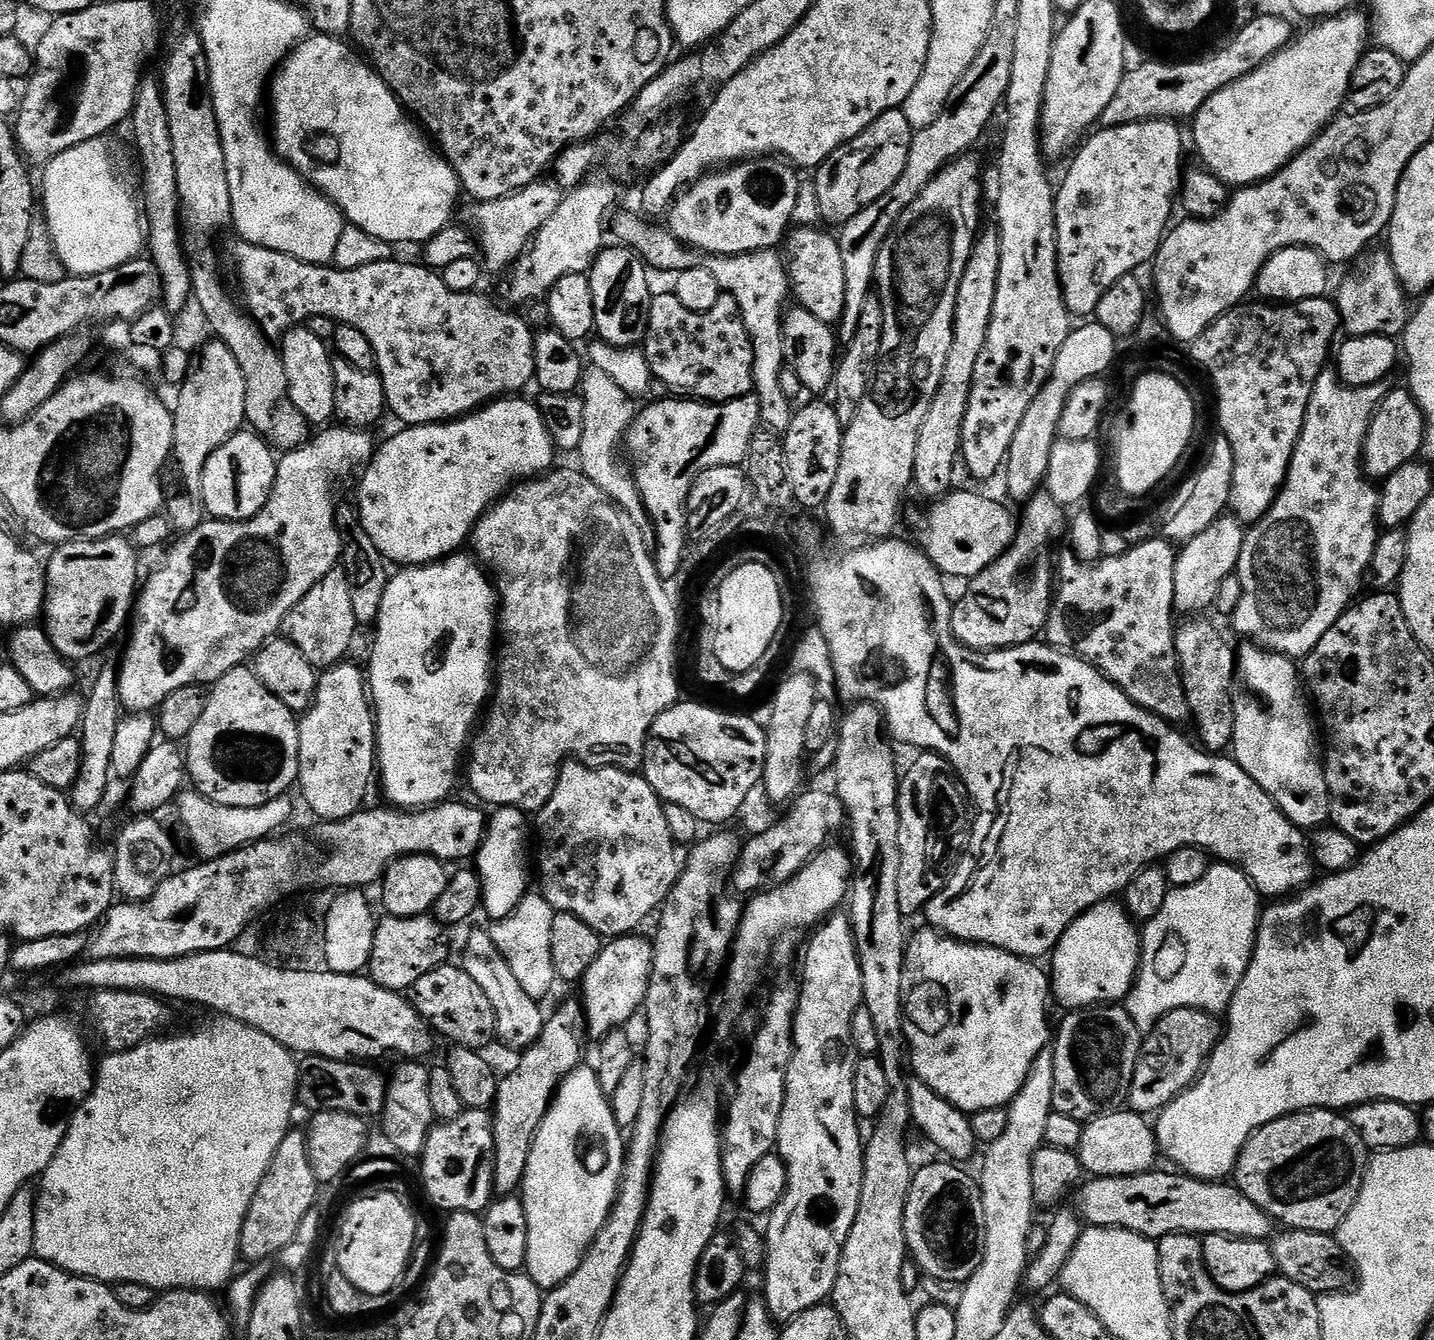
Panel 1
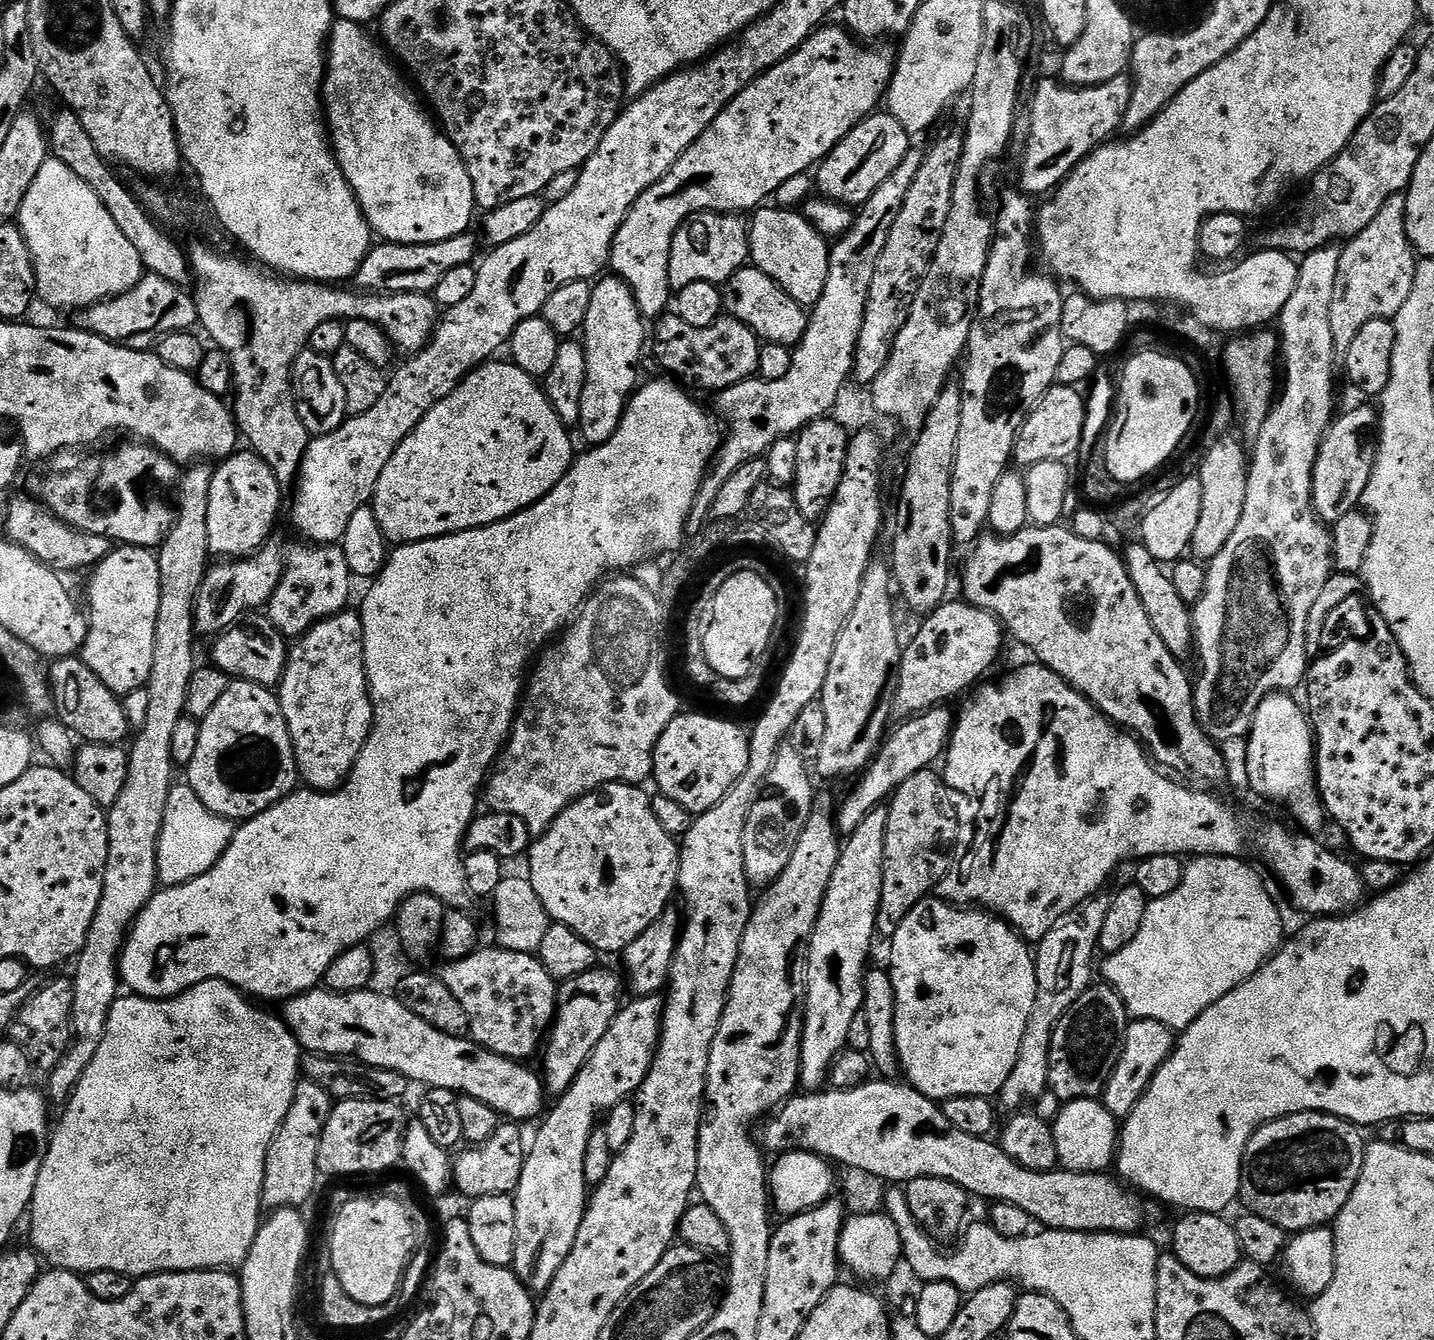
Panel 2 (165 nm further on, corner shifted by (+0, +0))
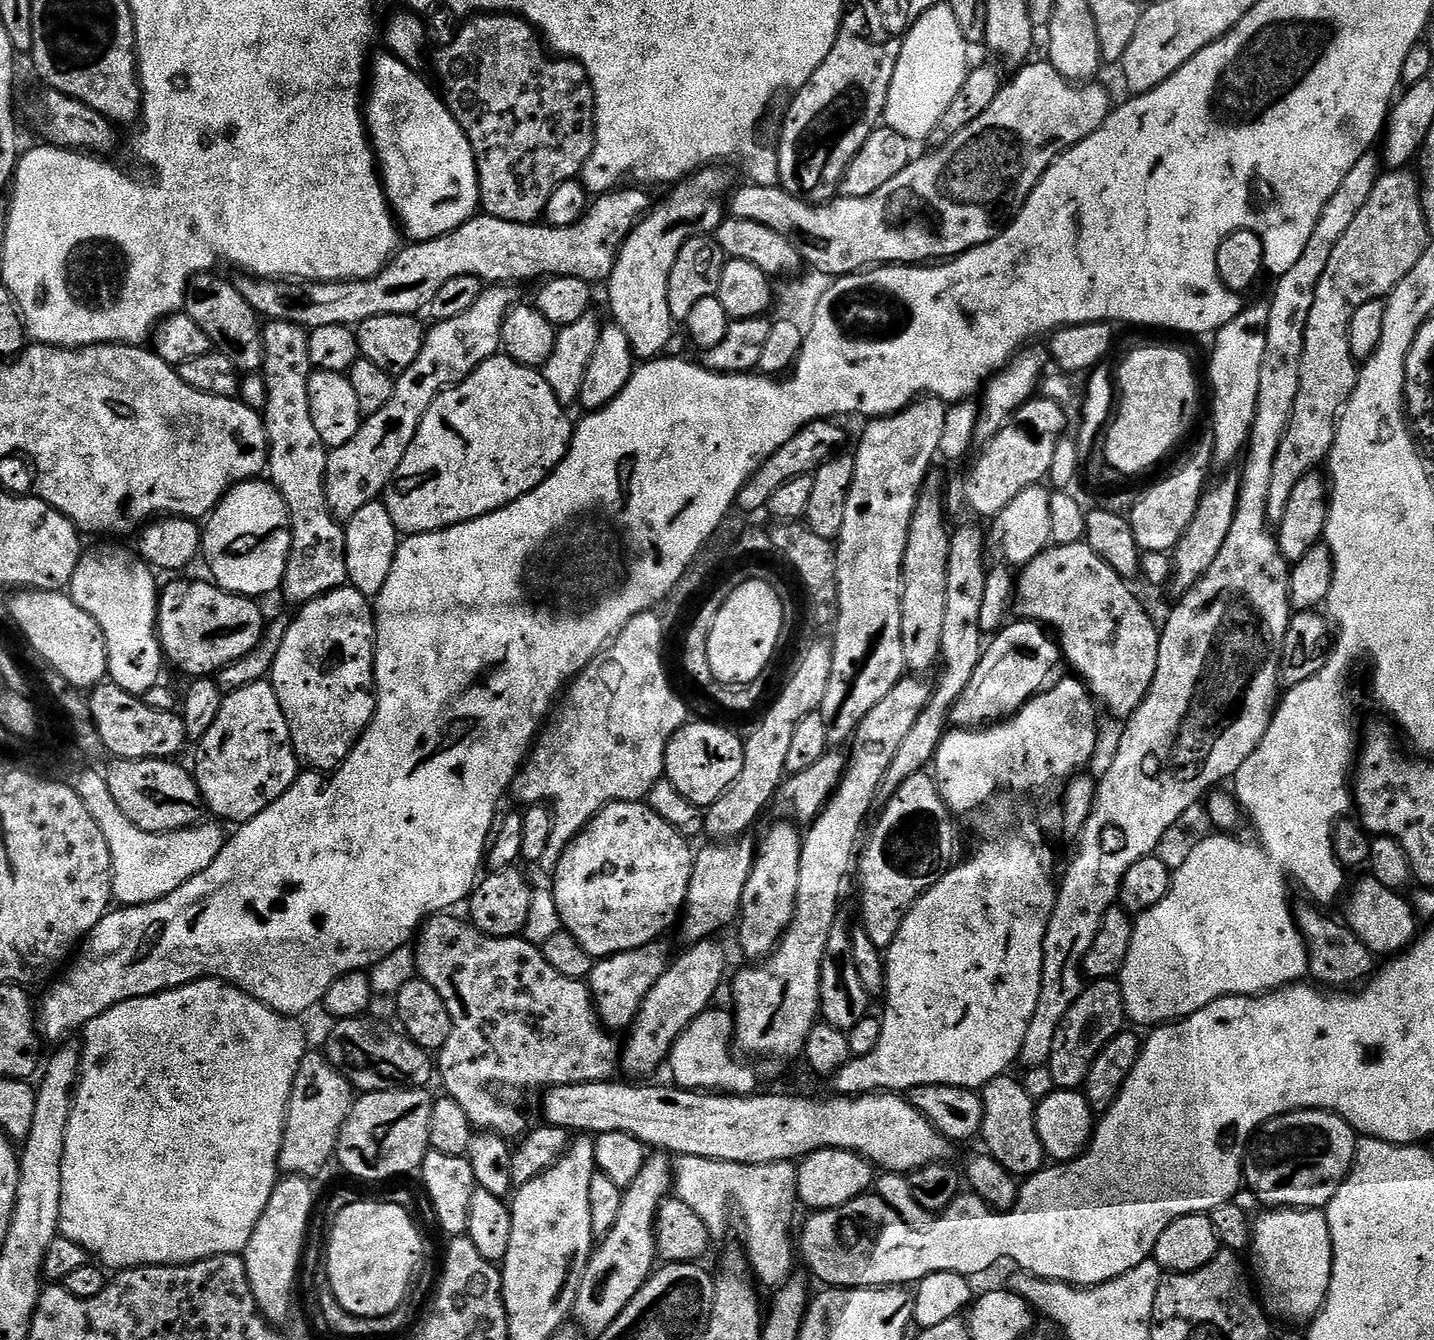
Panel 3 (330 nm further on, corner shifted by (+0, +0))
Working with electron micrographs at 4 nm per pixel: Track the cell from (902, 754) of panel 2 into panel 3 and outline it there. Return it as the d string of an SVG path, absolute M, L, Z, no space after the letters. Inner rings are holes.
M1016 618L1013 624L1005 623L987 641L982 658L978 662L978 667L974 669L969 685L966 686L966 690L962 690L958 702L954 702L950 717L951 723L958 728L977 729L991 726L1008 719L1009 716L1014 716L1027 700L1031 700L1033 696L1045 691L1046 685L1053 679L1052 671L1058 666L1061 667L1061 664L1060 641L1043 624L1036 624L1032 620L1023 618Z

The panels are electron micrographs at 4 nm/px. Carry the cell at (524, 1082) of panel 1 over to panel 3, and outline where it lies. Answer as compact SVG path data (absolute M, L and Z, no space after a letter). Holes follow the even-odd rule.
M660 942L648 944L645 948L605 956L593 963L592 974L586 983L592 989L596 1014L605 1028L627 1030L632 1027L646 994L650 994L650 990L654 990L654 982L658 982L658 978L662 978L662 974L669 966L670 955L668 956L667 950L662 945L663 943Z

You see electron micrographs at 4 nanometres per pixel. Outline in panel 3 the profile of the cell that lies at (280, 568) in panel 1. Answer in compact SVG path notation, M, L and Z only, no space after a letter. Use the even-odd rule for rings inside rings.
M508 286L485 287L470 310L454 318L435 321L425 331L422 350L418 350L418 358L414 358L410 370L395 377L396 385L390 402L386 402L378 414L367 417L361 423L358 434L354 434L346 446L329 451L326 498L337 520L347 522L362 506L383 497L402 458L406 458L406 450L410 450L410 442L414 442L414 434L418 434L418 426L422 426L426 410L430 410L437 396L445 388L460 383L478 366L482 366L482 362L501 351L502 326L518 300L512 291Z

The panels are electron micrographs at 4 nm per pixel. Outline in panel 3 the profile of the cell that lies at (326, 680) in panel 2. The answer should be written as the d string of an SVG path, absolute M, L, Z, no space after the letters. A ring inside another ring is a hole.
M351 586L336 588L330 594L311 600L297 612L300 613L291 617L282 638L278 658L274 658L270 683L284 711L297 761L328 774L339 768L354 750L376 713L376 618L369 597Z

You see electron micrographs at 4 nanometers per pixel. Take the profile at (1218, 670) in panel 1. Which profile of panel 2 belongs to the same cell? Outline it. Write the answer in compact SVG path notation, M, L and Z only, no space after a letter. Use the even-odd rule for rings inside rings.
M1135 542L1128 549L1123 549L1124 565L1130 574L1130 580L1134 582L1134 588L1138 590L1138 598L1142 598L1142 606L1146 606L1146 615L1150 617L1150 622L1154 622L1154 630L1158 630L1158 638L1166 642L1166 650L1174 654L1174 658L1181 662L1188 662L1194 656L1194 633L1192 630L1192 608L1183 600L1182 595L1175 589L1171 575L1166 571L1165 565L1146 550L1142 542Z

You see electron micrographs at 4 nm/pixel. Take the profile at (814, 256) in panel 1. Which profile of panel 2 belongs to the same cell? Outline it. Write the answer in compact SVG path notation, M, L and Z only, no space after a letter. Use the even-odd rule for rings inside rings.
M761 206L750 216L748 251L751 263L786 290L790 298L805 306L816 304L826 290L829 241L799 211L768 207Z

